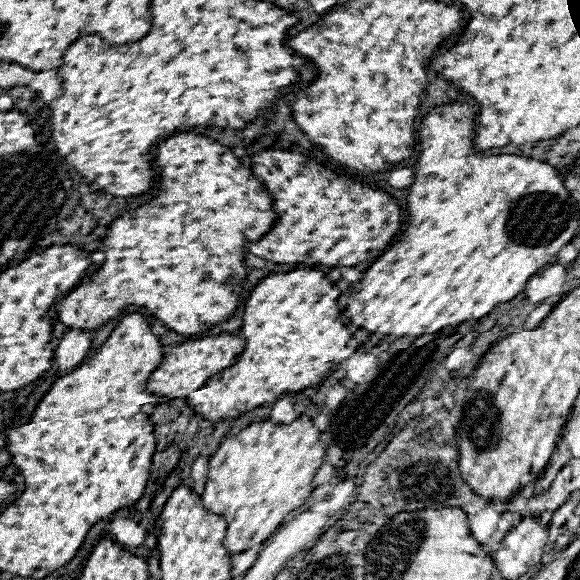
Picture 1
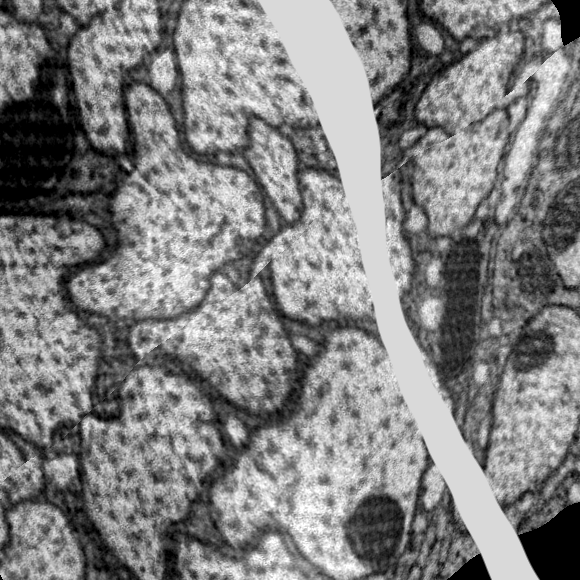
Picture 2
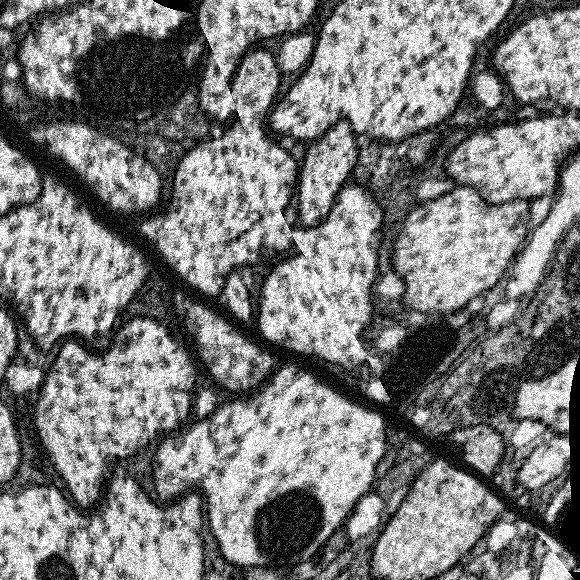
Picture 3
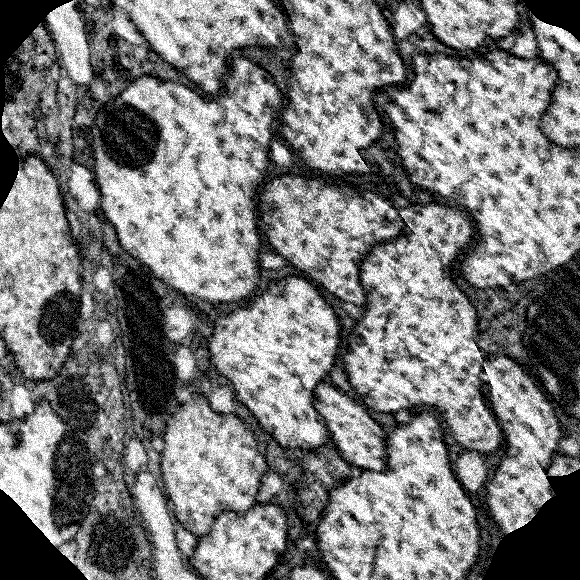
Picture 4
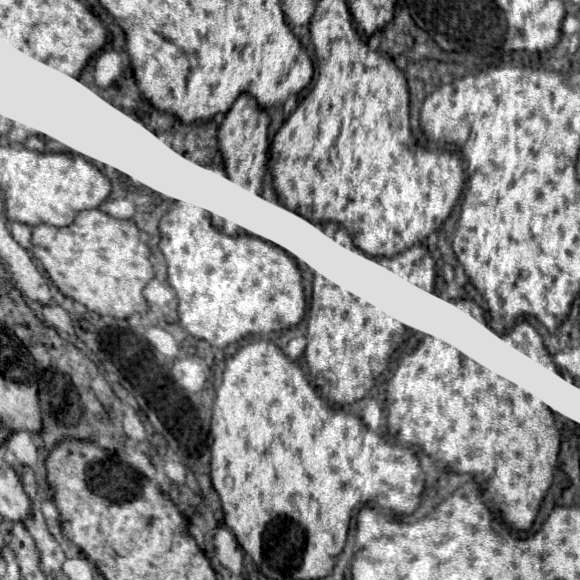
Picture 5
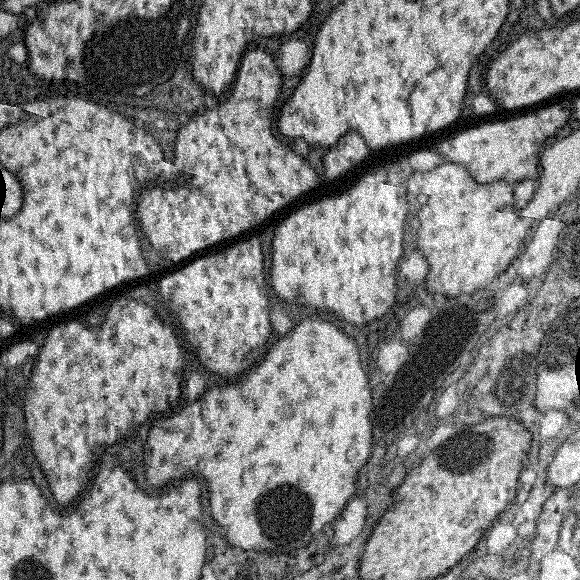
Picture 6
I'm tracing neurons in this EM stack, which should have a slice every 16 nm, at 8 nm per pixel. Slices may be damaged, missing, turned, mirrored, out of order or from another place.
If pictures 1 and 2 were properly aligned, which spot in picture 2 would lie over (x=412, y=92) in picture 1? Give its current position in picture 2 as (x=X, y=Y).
(x=185, y=497)

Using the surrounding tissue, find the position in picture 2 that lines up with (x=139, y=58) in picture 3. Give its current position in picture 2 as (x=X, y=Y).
(x=23, y=128)

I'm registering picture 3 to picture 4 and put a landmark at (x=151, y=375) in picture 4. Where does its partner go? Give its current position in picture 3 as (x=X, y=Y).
(x=423, y=355)

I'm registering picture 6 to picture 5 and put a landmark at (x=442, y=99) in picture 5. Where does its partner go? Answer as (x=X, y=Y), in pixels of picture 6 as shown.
(x=143, y=141)

